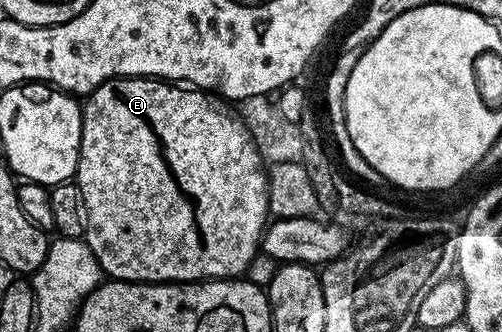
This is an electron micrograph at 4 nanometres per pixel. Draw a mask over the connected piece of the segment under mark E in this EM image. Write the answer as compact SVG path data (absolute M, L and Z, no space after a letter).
M113 78L96 88L82 106L82 139L78 153L76 181L88 208L84 241L101 266L101 273L119 282L181 284L207 280L234 280L245 275L254 257L260 253L262 233L271 217L266 191L266 166L248 128L229 101L197 88L183 88L157 78Z

